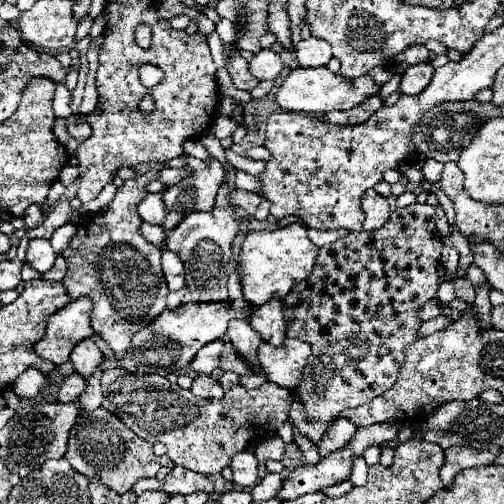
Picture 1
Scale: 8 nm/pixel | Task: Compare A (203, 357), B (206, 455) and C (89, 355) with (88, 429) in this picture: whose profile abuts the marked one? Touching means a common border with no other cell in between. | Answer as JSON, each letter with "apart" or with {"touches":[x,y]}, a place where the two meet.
{"A":"apart","B":{"touches":[127,425]},"C":"apart"}

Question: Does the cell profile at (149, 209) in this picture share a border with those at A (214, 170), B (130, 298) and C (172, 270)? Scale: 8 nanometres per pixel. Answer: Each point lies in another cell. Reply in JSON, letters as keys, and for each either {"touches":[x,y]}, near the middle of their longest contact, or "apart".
{"A":{"touches":[165,209]},"B":{"touches":[139,205]},"C":"apart"}

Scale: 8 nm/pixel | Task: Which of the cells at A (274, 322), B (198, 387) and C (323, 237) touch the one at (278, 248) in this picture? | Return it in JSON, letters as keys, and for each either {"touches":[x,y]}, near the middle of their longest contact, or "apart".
{"A":{"touches":[268,301]},"B":"apart","C":{"touches":[311,239]}}

